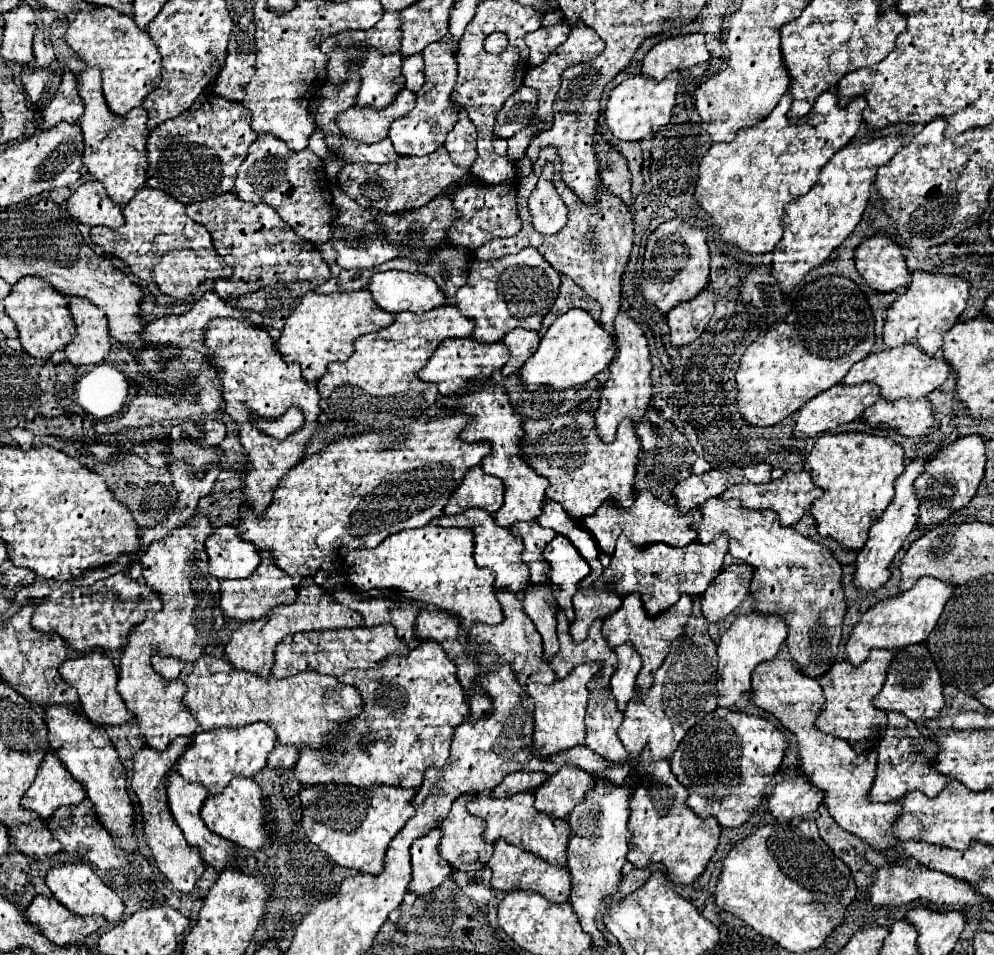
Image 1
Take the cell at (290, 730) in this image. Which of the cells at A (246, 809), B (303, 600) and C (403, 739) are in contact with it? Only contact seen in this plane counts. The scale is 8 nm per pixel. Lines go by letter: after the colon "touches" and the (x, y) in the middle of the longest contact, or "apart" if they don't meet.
A: apart
B: touches (244, 670)
C: touches (342, 722)

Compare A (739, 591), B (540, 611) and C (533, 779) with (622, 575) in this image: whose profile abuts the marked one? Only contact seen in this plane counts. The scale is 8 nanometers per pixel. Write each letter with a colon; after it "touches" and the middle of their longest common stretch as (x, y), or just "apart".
A: touches (710, 584)
B: apart
C: apart

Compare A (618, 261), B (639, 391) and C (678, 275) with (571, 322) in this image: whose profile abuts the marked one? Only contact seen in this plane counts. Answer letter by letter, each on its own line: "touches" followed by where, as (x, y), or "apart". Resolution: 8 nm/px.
A: touches (606, 330)
B: touches (615, 354)
C: apart

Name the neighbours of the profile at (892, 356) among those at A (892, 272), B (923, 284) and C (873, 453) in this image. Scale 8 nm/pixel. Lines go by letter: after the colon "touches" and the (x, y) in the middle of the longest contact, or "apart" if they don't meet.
A: apart
B: touches (915, 346)
C: apart

